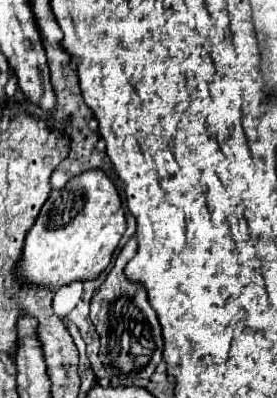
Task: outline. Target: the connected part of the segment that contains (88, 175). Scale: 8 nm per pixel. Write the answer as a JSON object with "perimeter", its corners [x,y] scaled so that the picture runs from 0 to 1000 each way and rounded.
{"perimeter":[[[329,425],[242,455],[249,470],[184,480],[148,535],[97,585],[76,696],[148,721],[213,726],[264,706],[321,706],[394,666],[451,585],[451,535],[408,455],[365,425]]]}

